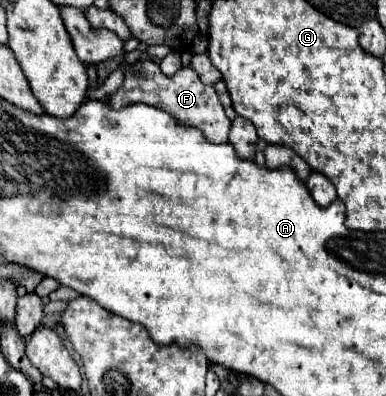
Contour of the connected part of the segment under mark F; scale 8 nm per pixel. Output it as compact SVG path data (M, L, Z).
M150 59L130 63L124 69L122 85L106 101L114 109L120 109L120 107L126 107L126 105L134 105L134 103L146 103L146 105L164 109L180 125L200 129L204 133L206 141L210 141L210 143L226 143L226 139L228 139L230 119L226 117L224 107L218 101L218 95L216 95L214 87L212 85L202 85L202 81L198 79L196 71L190 69L190 67L182 67L172 77L166 77L166 75L162 75L158 63L154 63Z

